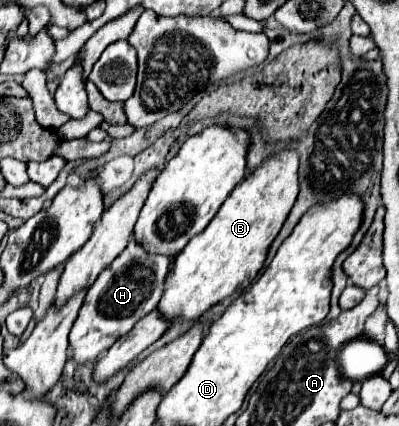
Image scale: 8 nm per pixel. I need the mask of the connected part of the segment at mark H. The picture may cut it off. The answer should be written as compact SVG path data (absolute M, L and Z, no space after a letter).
M130 239L128 247L98 275L86 293L80 315L70 331L72 357L78 363L98 359L102 351L108 351L124 333L128 333L144 315L148 315L162 297L168 269L168 257L150 255L140 245L136 245L136 239Z

